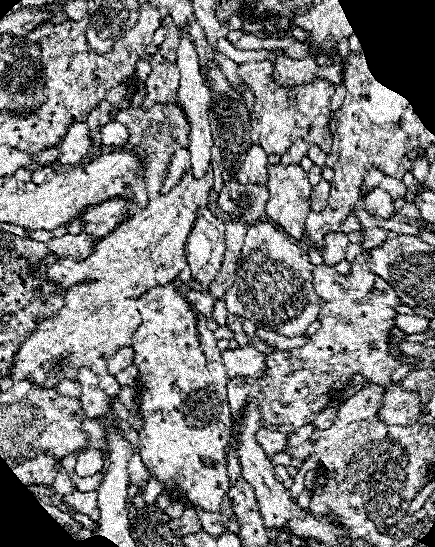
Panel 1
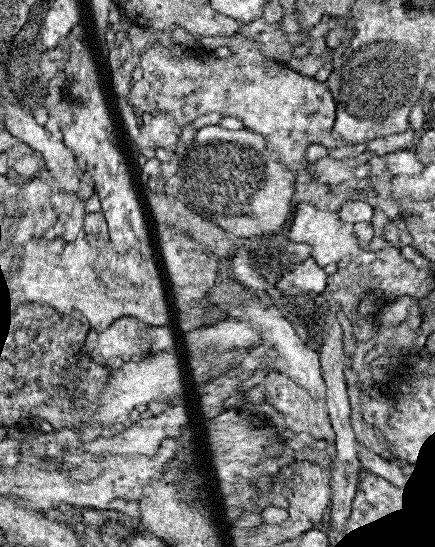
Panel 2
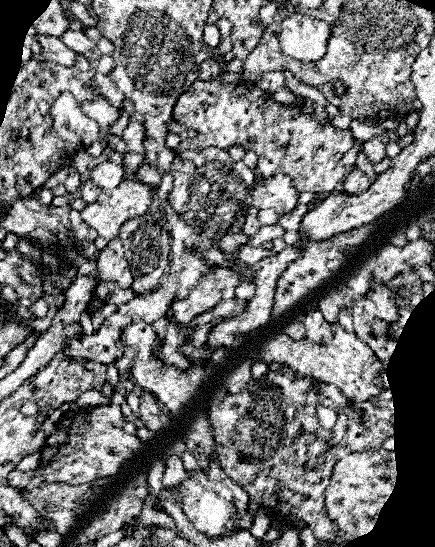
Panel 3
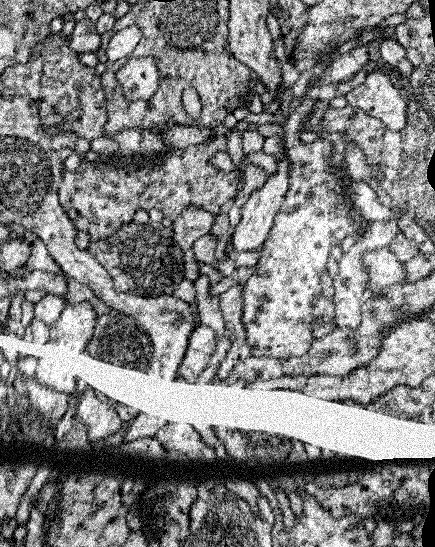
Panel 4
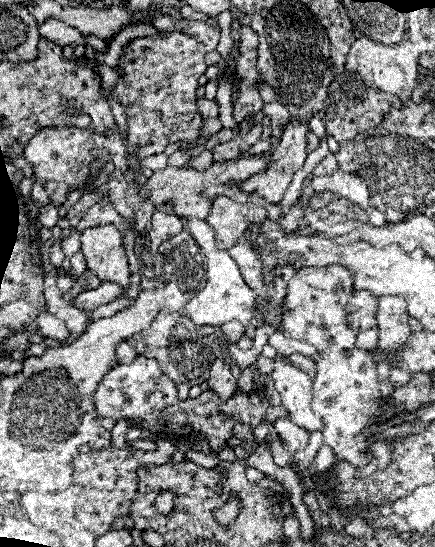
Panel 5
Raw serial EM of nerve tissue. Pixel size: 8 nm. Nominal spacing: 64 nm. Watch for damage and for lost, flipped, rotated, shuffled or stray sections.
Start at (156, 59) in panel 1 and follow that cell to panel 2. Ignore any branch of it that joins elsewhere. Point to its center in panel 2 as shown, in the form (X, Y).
(300, 411)

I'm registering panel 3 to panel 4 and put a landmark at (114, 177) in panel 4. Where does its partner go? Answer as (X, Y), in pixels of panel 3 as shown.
(234, 104)

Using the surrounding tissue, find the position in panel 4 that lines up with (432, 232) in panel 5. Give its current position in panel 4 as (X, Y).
(380, 390)

